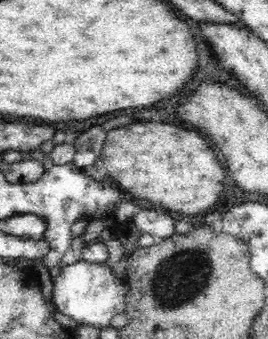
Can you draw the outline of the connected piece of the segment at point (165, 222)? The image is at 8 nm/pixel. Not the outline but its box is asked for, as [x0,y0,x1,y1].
[132,208,175,241]

